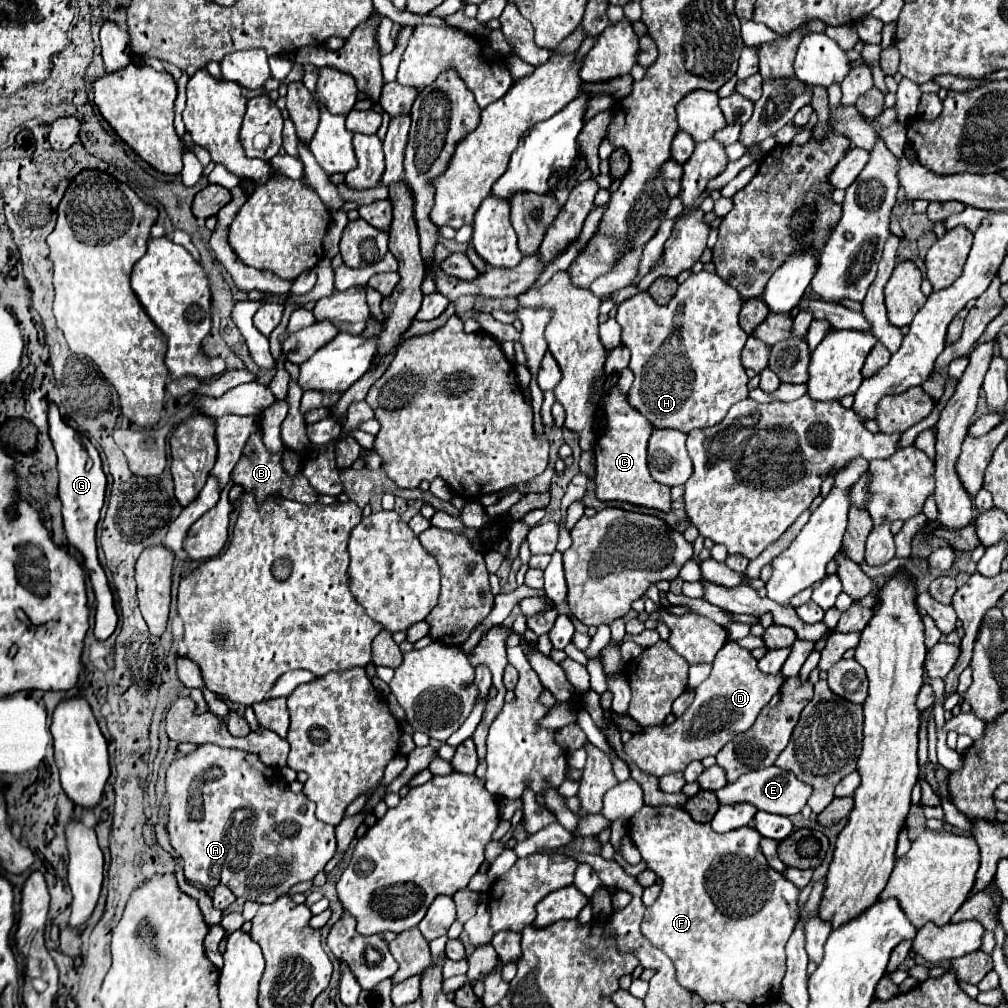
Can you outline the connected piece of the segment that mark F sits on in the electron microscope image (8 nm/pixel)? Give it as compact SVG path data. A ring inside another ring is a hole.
M642 807L638 811L638 815L634 815L628 823L628 837L636 843L636 849L640 851L642 855L642 861L646 863L646 869L652 869L660 879L662 879L662 897L658 897L644 913L644 919L640 923L640 933L654 945L658 947L660 951L664 951L674 967L676 967L676 977L678 977L678 983L699 995L706 1003L722 1003L731 999L736 1001L742 1001L742 1003L748 1003L748 1005L768 1005L772 1001L778 999L780 995L780 983L782 983L782 977L786 973L786 953L784 953L784 947L794 931L794 925L796 925L796 919L798 919L798 893L800 889L790 883L786 877L782 877L780 873L776 873L770 865L766 865L766 859L760 851L760 833L752 827L740 827L740 829L734 829L734 831L728 831L728 833L722 833L718 835L716 831L712 831L712 827L708 823L696 823L692 821L692 817L686 813L686 809L682 807Z

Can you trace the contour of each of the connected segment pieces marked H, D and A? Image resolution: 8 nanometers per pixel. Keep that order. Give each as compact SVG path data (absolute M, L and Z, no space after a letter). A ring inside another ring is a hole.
M700 271L692 273L672 297L670 303L658 305L648 293L638 293L618 305L616 321L622 327L622 345L630 349L630 369L634 383L628 393L628 403L640 411L654 429L706 429L720 423L728 409L748 397L748 377L740 361L740 353L748 335L738 323L742 299L724 279L714 273Z
M728 641L716 655L710 677L700 683L694 693L694 701L672 725L646 727L644 733L632 735L624 745L626 755L642 771L656 777L684 771L690 761L716 755L738 733L748 731L764 705L778 693L784 683L784 675L764 675L758 669L758 661L748 649L742 649L736 641Z
M200 745L194 753L184 755L180 759L176 759L168 773L166 773L166 791L168 791L168 799L170 799L170 823L168 823L168 833L170 833L170 843L174 847L174 851L182 857L184 863L184 877L192 883L200 883L204 887L216 887L226 885L228 889L232 889L232 893L236 897L246 897L248 901L256 901L256 903L272 903L276 901L280 895L288 895L290 889L296 883L302 881L312 881L322 869L324 865L332 859L334 851L336 851L336 837L334 837L334 827L320 823L314 815L316 805L312 805L312 801L306 799L304 793L292 793L288 789L288 783L280 777L282 773L276 767L268 767L264 765L258 755L254 753L246 753L246 751L238 751L238 749L224 749L218 745Z

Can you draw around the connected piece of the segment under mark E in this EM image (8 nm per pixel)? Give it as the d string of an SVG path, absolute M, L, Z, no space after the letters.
M776 765L760 769L760 771L748 771L740 775L734 783L724 785L720 791L716 791L716 797L720 805L734 805L734 803L752 803L758 811L766 813L776 813L776 815L794 815L800 813L802 807L806 805L812 789L806 783L800 783L790 771L784 771Z

